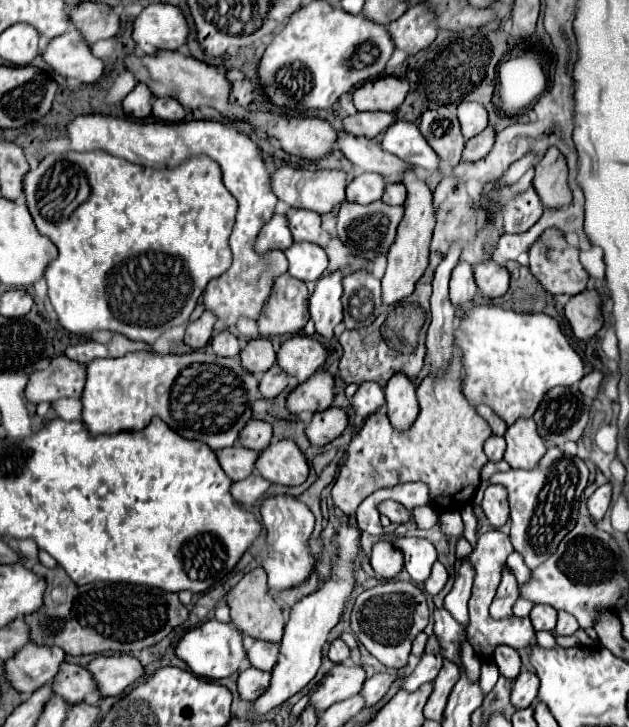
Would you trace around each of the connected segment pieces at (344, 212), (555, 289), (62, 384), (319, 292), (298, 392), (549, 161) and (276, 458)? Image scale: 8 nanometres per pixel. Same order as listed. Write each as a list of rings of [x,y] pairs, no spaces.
[[[382,200],[360,206],[360,204],[352,204],[352,202],[344,202],[340,212],[338,212],[338,236],[342,240],[342,244],[360,258],[368,258],[374,260],[380,254],[386,254],[388,248],[394,244],[396,240],[396,230],[398,224],[402,222],[404,216],[404,206],[390,206]]]
[[[548,228],[542,236],[530,246],[530,272],[540,280],[540,284],[550,294],[580,294],[586,290],[588,272],[584,270],[580,258],[580,250],[566,242],[566,236],[558,228]]]
[[[66,356],[50,362],[48,370],[30,374],[26,386],[28,402],[56,402],[60,398],[80,398],[86,384],[86,364],[78,364]]]
[[[334,270],[324,274],[316,282],[316,290],[312,294],[312,320],[316,322],[316,332],[332,338],[336,324],[342,322],[342,272]]]
[[[318,370],[310,380],[302,382],[288,394],[286,406],[292,414],[324,412],[334,404],[334,386],[334,376],[328,370]]]
[[[552,146],[544,158],[536,164],[534,188],[546,208],[564,208],[572,202],[572,190],[568,186],[568,164],[564,154]]]
[[[294,440],[272,442],[266,452],[260,454],[256,470],[272,484],[300,486],[308,478],[308,460]]]

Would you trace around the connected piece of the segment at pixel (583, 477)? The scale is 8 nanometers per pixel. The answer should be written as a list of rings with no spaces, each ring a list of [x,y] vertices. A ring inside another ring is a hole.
[[[552,446],[532,470],[508,470],[494,474],[490,480],[480,483],[472,499],[472,505],[480,505],[485,489],[491,484],[502,484],[508,490],[510,502],[510,540],[530,570],[544,564],[558,548],[562,538],[574,528],[580,496],[588,484],[588,468],[578,456],[568,456],[560,448]]]

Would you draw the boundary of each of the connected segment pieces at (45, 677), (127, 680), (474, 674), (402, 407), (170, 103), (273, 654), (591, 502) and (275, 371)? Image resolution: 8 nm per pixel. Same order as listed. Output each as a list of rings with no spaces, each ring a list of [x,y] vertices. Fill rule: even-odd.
[[[26,644],[14,660],[6,662],[6,676],[18,692],[32,694],[58,674],[66,652],[58,646]]]
[[[98,656],[88,664],[102,696],[120,696],[144,676],[144,666],[134,656]]]
[[[468,642],[462,644],[460,658],[462,658],[462,664],[464,664],[464,670],[466,670],[468,678],[478,680],[478,676],[480,676],[480,658],[474,654],[474,650],[472,650],[472,646]]]
[[[396,372],[388,380],[386,408],[388,408],[388,416],[390,416],[390,422],[394,424],[394,428],[408,428],[416,420],[416,416],[420,412],[416,384],[404,372]]]
[[[154,98],[152,114],[164,122],[180,122],[180,120],[184,120],[186,110],[174,98]]]
[[[256,640],[254,646],[248,650],[248,660],[254,668],[270,672],[278,660],[280,654],[280,644],[276,642],[266,642],[266,640]]]
[[[606,482],[604,486],[600,486],[590,498],[588,498],[588,510],[590,510],[590,516],[600,522],[610,506],[610,496],[612,496],[612,486]]]
[[[276,364],[262,376],[260,394],[264,398],[276,398],[288,386],[288,380],[290,380],[290,376]]]

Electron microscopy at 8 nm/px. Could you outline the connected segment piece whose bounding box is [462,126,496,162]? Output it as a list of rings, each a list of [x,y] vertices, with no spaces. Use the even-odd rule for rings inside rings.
[[[488,126],[488,128],[482,130],[478,136],[470,138],[470,140],[466,142],[466,148],[464,148],[462,158],[468,160],[468,162],[480,160],[480,158],[484,158],[484,156],[492,150],[494,142],[496,142],[496,130],[494,130],[492,126]]]

